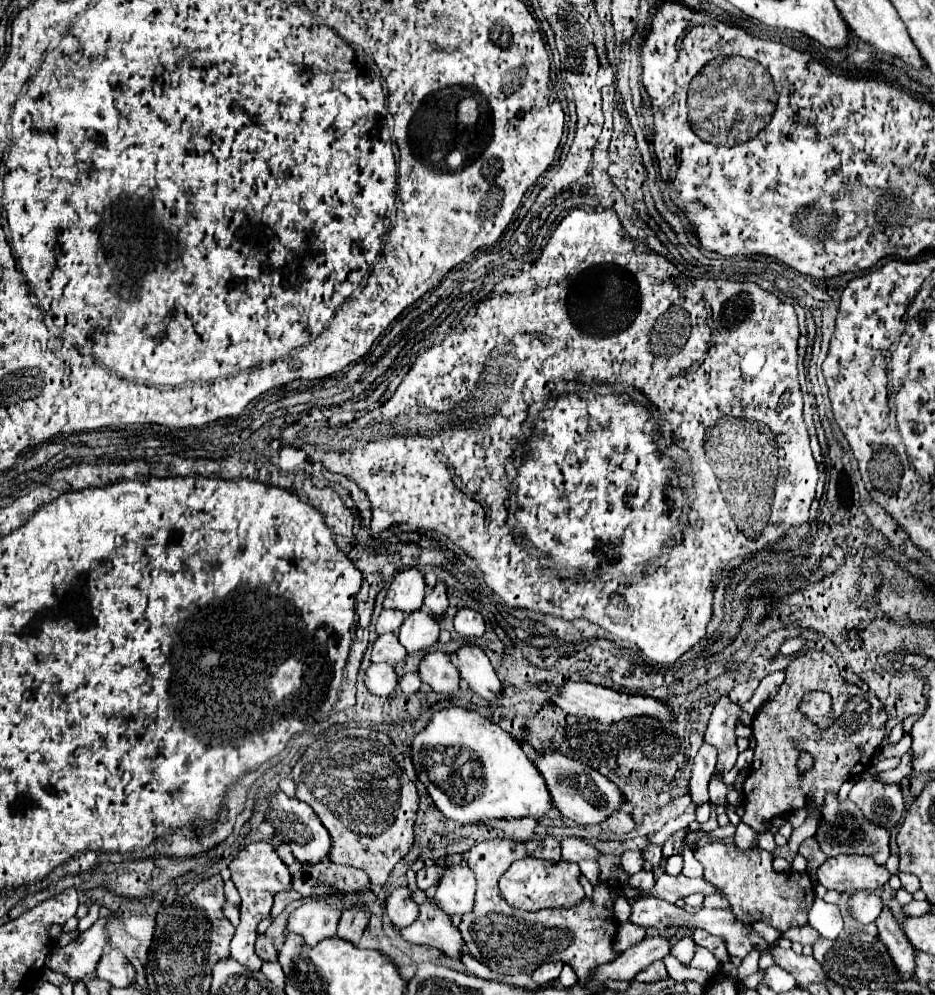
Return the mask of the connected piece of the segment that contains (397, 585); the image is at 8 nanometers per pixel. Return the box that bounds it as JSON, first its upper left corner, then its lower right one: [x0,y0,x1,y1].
[385,568,425,616]

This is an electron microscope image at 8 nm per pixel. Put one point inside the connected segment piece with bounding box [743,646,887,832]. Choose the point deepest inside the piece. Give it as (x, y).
(775, 786)

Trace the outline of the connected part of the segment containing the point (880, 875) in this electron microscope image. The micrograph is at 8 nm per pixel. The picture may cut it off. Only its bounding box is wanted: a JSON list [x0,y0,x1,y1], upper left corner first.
[817,856,889,890]

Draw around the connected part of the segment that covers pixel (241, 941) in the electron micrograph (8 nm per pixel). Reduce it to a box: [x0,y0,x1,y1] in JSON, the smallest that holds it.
[229,842,291,972]

